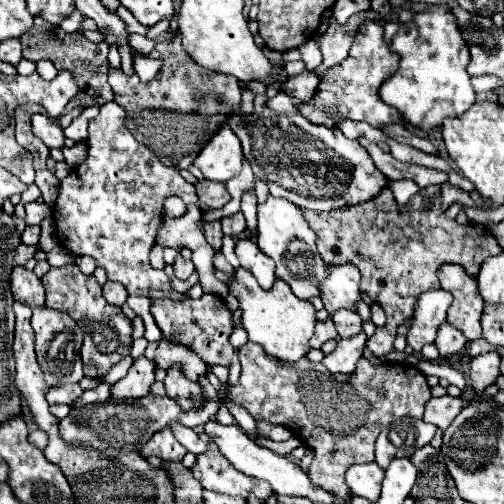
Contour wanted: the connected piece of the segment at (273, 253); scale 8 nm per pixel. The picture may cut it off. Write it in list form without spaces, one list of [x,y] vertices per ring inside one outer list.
[[[269,196],[263,206],[257,206],[257,246],[261,252],[265,252],[275,262],[275,274],[277,278],[285,280],[289,288],[305,300],[311,300],[313,296],[321,296],[319,282],[327,278],[329,266],[317,252],[317,236],[311,228],[307,228],[301,210],[283,198]]]

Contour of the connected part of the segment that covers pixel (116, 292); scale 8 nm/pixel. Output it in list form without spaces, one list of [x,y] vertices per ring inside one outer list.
[[[107,280],[107,282],[103,284],[103,296],[105,296],[105,300],[107,300],[109,304],[113,304],[113,306],[123,306],[125,300],[127,300],[125,288],[121,288],[121,284],[113,284],[111,280]]]

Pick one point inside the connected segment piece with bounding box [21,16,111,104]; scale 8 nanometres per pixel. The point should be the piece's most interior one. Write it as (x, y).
(87, 61)

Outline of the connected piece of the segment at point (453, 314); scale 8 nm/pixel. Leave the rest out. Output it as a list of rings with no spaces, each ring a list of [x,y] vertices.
[[[443,264],[439,268],[441,288],[453,294],[453,304],[447,310],[447,322],[459,328],[469,340],[481,338],[483,304],[477,296],[477,282],[465,268],[457,264]]]

